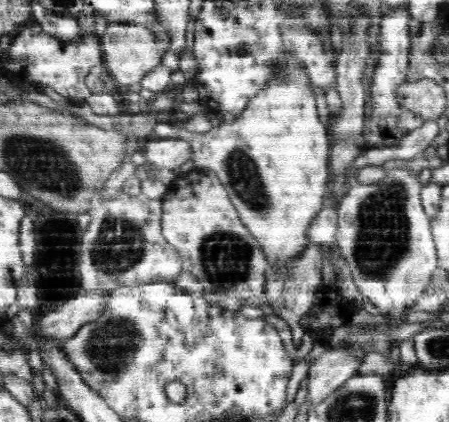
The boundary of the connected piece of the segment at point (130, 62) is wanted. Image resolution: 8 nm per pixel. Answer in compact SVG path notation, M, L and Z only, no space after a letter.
M107 22L102 36L103 64L117 85L140 82L149 71L161 64L164 53L171 51L171 41L166 28L160 25L144 27L127 22Z

